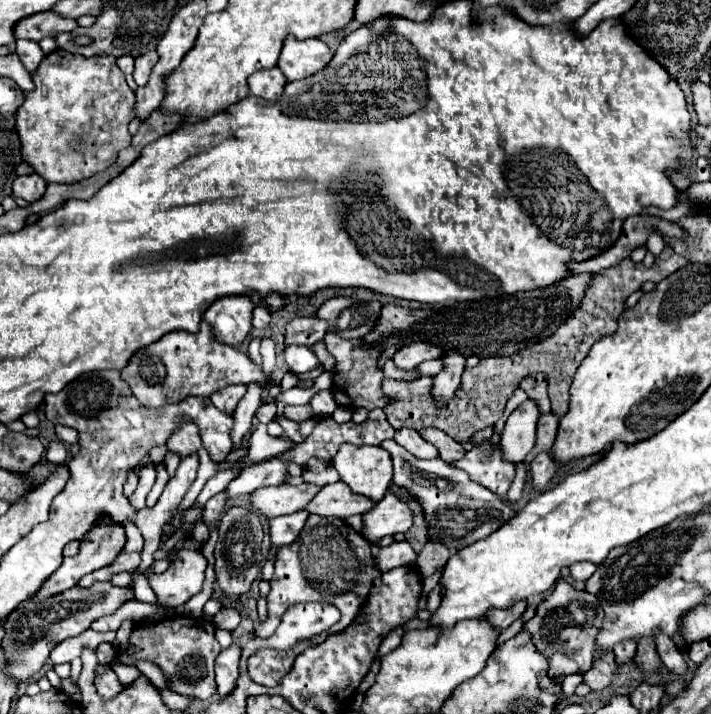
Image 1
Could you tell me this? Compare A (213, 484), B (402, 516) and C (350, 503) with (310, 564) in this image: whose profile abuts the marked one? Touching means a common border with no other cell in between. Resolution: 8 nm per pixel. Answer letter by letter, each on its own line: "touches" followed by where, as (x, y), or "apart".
A: apart
B: touches (366, 539)
C: touches (326, 516)

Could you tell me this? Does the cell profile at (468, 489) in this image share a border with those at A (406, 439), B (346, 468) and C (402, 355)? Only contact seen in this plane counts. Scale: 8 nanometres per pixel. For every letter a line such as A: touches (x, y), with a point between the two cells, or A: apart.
A: touches (412, 453)
B: touches (390, 459)
C: apart

